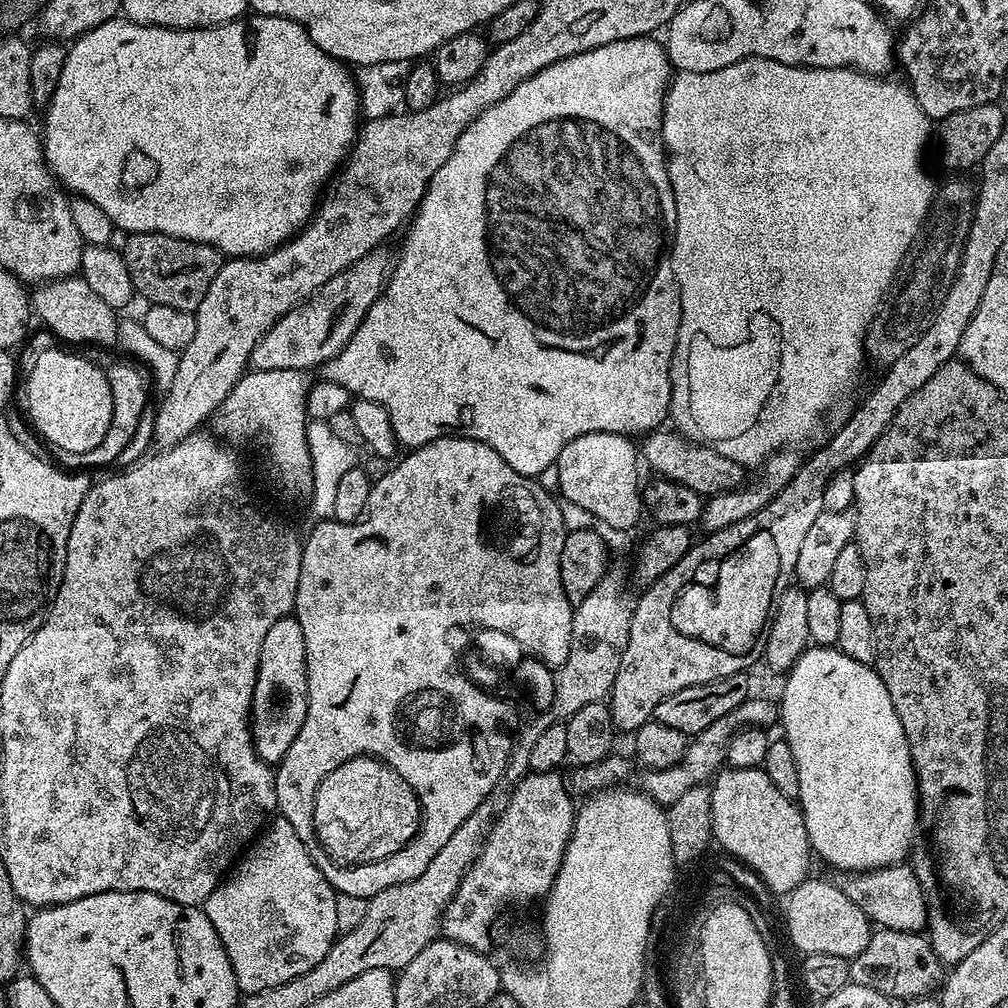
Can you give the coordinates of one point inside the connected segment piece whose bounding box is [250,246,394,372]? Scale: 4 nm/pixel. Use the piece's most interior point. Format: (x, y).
(309, 335)

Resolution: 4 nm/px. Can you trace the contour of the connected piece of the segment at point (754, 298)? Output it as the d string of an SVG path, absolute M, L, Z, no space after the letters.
M751 56L745 60L734 62L730 66L722 66L722 70L710 70L709 72L676 72L671 77L668 91L664 93L664 113L662 114L662 138L664 139L664 151L668 162L668 177L670 186L674 190L674 202L676 203L676 231L672 234L670 255L672 258L672 273L676 279L676 285L680 291L680 329L678 330L678 342L672 355L672 406L670 420L675 431L687 440L699 442L708 448L718 450L726 458L734 462L751 466L773 456L774 453L787 449L789 446L800 446L804 439L815 430L824 416L824 411L851 386L860 372L860 367L866 361L864 350L864 337L868 334L868 328L872 325L873 318L879 312L884 303L888 289L892 281L896 279L896 271L900 269L900 263L908 252L908 247L914 242L914 238L920 232L924 219L928 217L928 209L932 206L934 195L934 183L928 177L924 169L924 160L920 155L928 144L928 127L930 121L927 114L918 106L918 102L912 97L911 91L903 83L895 84L884 76L870 76L866 72L857 72L855 68L799 68L782 62L767 60L761 56Z

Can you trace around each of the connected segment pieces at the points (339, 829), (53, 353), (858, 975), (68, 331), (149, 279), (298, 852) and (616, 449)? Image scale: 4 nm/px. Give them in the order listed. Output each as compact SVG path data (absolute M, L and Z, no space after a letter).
M373 756L348 759L322 780L315 795L315 834L328 856L339 863L364 864L397 853L416 836L420 817L420 800L416 792L389 764Z
M48 348L37 354L28 372L26 416L31 427L53 449L61 448L71 452L94 450L94 446L106 438L106 430L110 430L110 382L106 382L101 365L96 365L84 356L75 356L72 353L75 351L60 348Z
M882 927L873 931L866 950L852 957L848 966L848 978L851 983L877 988L885 996L900 1002L933 995L943 985L945 975L945 965L936 957L927 935Z
M79 275L67 276L61 280L53 280L45 282L35 289L30 296L30 308L36 316L57 336L60 341L68 346L76 346L72 344L113 344L118 340L118 312L117 309L106 306L106 302L102 302L102 298L98 298L98 294L94 294L94 290L90 290L90 286L86 286L86 282Z
M133 232L122 247L126 270L130 270L130 282L137 297L145 296L148 304L174 306L174 310L186 310L195 313L197 306L206 298L214 274L218 274L222 263L222 253L208 244L193 244L190 240L174 238L161 232Z
M281 815L269 819L202 905L206 918L210 918L210 926L214 926L218 938L222 938L241 993L270 990L298 978L298 974L306 974L306 970L314 970L338 939L337 897L330 882L322 878L322 870L314 866L294 826Z
M591 432L574 438L562 446L554 467L558 470L559 495L563 499L582 506L593 521L605 524L608 528L632 528L642 517L642 479L640 480L641 461L638 459L638 448L631 444L629 437L622 432Z

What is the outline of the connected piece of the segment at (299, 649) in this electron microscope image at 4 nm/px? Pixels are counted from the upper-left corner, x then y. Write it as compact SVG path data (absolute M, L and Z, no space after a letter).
M289 614L266 630L258 662L258 678L254 682L250 713L252 741L254 750L269 766L279 764L294 738L298 738L298 730L302 730L302 722L306 722L307 705L306 638L302 638L302 626L298 626L295 615Z

